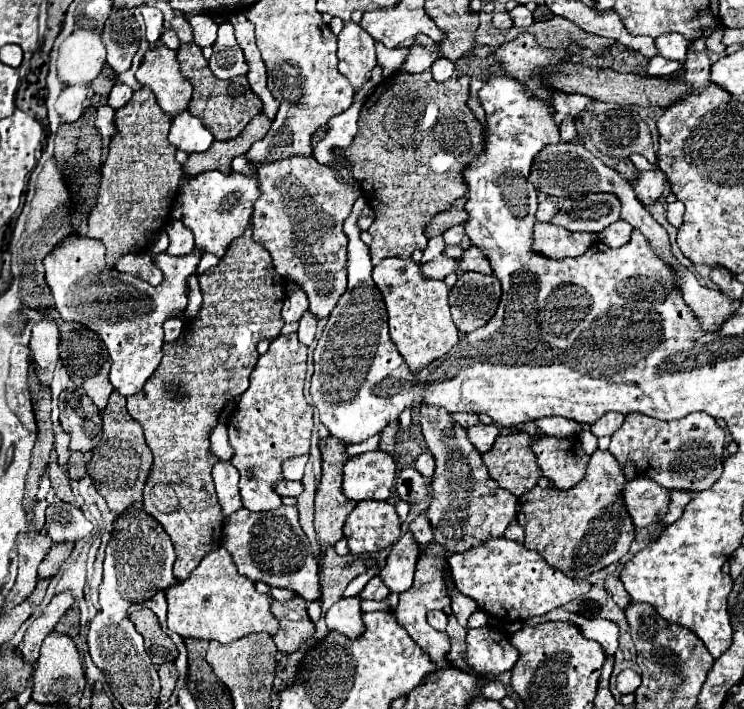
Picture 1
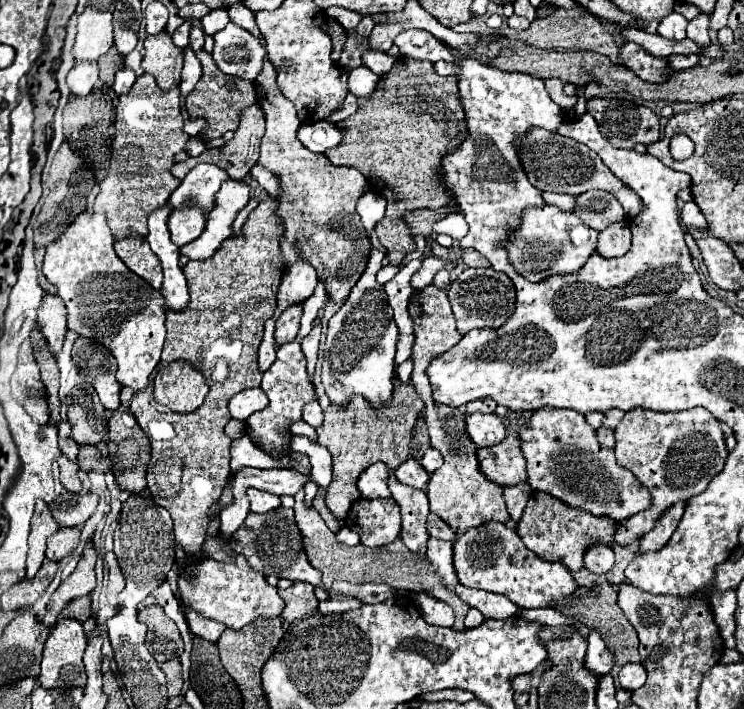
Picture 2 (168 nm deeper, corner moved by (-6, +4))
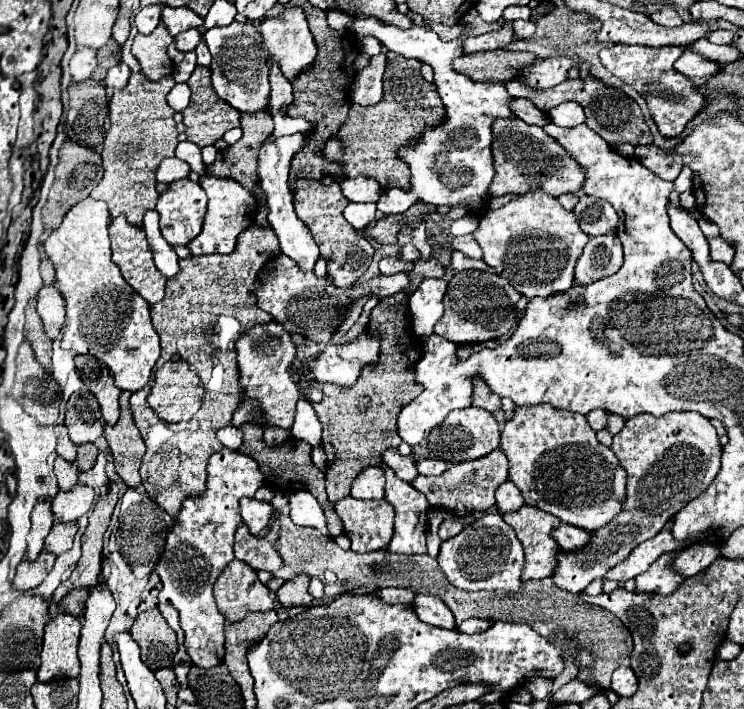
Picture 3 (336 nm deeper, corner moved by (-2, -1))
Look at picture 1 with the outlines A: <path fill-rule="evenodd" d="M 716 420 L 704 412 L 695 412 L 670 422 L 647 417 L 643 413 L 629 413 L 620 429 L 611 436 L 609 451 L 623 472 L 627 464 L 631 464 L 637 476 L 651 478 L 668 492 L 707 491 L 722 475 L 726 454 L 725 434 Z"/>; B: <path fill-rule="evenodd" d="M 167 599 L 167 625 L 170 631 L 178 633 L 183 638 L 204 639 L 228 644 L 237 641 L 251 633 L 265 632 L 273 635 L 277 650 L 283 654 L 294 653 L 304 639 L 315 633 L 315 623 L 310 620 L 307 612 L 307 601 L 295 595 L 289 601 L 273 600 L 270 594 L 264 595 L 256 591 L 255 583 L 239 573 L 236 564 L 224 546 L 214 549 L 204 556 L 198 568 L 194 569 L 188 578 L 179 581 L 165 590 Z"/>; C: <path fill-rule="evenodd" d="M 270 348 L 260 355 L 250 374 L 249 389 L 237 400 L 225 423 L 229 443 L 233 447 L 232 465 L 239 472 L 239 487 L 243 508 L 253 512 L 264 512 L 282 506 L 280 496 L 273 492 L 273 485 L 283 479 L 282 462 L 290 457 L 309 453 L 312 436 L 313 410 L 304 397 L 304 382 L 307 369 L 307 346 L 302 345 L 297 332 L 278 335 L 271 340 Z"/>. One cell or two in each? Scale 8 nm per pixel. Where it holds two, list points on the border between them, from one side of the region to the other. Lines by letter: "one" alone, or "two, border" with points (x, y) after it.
A: one
B: two, border (272, 599), (270, 603), (271, 613), (278, 622), (275, 635)
C: one

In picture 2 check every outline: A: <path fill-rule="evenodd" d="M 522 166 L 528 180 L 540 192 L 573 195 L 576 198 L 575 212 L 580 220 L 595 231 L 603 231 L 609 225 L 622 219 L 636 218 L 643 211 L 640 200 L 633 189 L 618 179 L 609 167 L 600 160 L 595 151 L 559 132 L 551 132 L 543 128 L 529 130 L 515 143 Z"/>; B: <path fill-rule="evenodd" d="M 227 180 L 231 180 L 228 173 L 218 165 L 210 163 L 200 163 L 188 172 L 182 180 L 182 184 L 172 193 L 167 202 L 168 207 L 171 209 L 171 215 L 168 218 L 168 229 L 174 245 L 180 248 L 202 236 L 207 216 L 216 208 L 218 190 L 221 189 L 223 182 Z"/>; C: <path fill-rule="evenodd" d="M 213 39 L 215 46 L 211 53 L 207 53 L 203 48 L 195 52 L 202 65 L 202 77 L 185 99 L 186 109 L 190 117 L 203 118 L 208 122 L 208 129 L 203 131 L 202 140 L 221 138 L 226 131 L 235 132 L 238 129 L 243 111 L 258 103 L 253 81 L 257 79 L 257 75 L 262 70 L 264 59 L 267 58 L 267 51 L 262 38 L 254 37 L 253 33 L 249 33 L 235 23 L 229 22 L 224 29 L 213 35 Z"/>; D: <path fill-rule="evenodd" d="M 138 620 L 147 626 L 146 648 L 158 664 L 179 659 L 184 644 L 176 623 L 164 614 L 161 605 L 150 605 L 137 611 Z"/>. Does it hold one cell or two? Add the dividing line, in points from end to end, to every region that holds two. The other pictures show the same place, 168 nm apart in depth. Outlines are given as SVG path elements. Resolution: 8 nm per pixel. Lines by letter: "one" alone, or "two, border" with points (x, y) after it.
A: two, border (574, 197), (581, 192), (591, 189), (608, 191), (621, 205), (626, 218)
B: two, border (171, 211), (187, 206), (196, 207), (206, 216)
C: two, border (211, 53), (215, 64), (224, 73), (240, 76), (252, 82)
D: one

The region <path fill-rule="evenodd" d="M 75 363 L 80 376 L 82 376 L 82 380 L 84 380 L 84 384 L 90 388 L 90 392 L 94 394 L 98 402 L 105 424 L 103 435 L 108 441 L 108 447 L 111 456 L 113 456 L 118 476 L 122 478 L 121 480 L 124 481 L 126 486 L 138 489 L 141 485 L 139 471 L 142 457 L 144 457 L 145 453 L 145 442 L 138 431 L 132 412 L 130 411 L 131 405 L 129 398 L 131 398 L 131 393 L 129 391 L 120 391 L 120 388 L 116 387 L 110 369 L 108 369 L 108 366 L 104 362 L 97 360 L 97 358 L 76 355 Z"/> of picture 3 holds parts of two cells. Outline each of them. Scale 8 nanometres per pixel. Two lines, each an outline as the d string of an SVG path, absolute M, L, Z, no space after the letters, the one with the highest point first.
M76 355L75 365L84 380L84 384L94 394L102 413L105 425L114 426L120 419L119 396L120 388L116 387L114 377L108 366L86 355Z
M121 391L119 396L120 419L114 426L105 425L103 435L113 456L118 476L130 488L138 489L141 485L139 474L145 442L134 422L129 398L129 391Z

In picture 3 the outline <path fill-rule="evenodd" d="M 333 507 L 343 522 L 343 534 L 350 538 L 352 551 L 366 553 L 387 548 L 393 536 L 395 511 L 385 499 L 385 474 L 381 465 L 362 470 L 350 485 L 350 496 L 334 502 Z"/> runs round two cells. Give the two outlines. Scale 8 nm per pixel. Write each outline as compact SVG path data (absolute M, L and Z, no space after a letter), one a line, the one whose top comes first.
M381 465L362 470L350 485L350 496L359 500L385 499L385 474Z
M346 496L333 503L356 553L385 550L393 536L395 511L386 499L359 500Z

